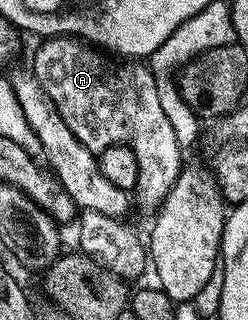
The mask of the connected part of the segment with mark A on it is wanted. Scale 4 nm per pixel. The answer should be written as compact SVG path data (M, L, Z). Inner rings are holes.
M47 37L39 44L32 71L69 130L95 155L112 145L129 146L139 163L135 201L144 210L157 211L183 170L184 150L165 117L154 72L140 62L112 59L79 37Z

